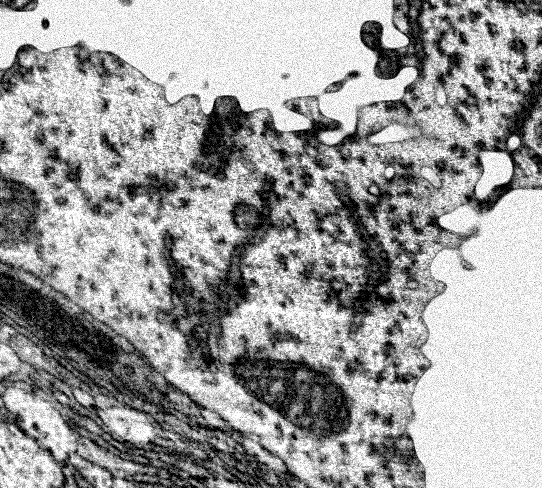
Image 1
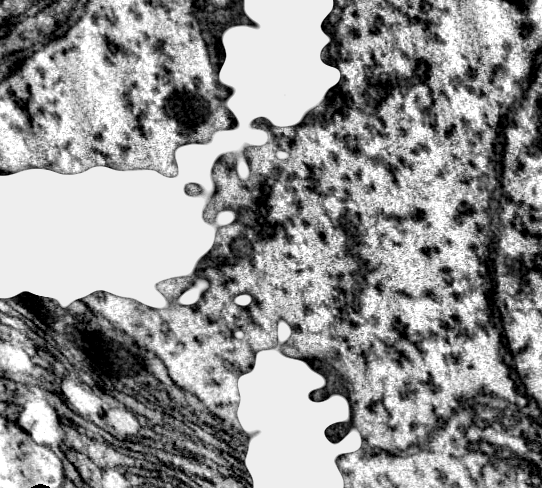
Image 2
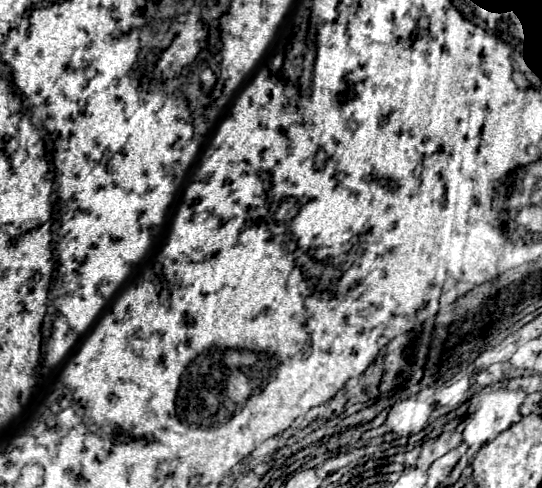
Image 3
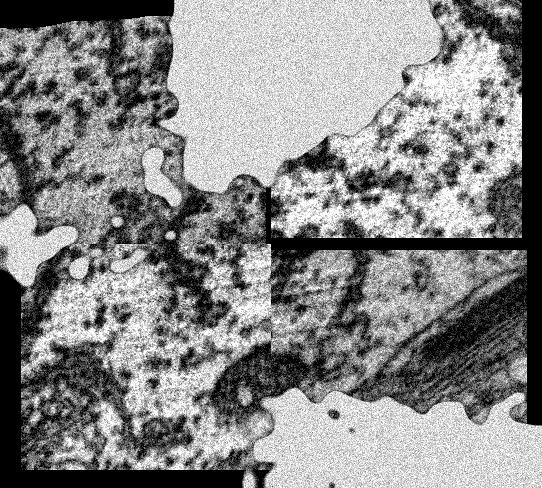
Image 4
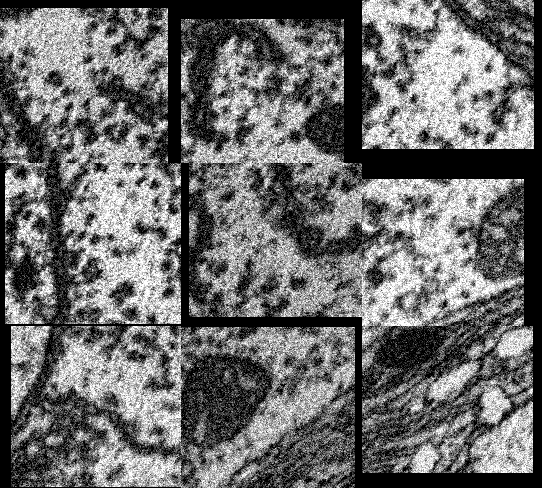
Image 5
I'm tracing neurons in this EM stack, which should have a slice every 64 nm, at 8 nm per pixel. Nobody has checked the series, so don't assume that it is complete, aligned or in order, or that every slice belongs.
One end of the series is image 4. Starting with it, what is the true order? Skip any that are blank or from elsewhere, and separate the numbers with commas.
4, 1, 3, 2, 5

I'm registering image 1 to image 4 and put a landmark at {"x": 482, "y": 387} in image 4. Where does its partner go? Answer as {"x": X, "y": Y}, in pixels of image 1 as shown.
{"x": 43, "y": 382}

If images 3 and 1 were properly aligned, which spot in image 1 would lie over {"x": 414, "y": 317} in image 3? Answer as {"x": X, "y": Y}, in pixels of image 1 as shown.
{"x": 120, "y": 323}

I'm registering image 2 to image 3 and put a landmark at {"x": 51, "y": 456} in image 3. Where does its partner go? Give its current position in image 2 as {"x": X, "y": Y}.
{"x": 467, "y": 475}

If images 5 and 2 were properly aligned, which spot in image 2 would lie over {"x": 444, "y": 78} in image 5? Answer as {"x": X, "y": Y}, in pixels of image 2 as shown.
{"x": 88, "y": 92}

